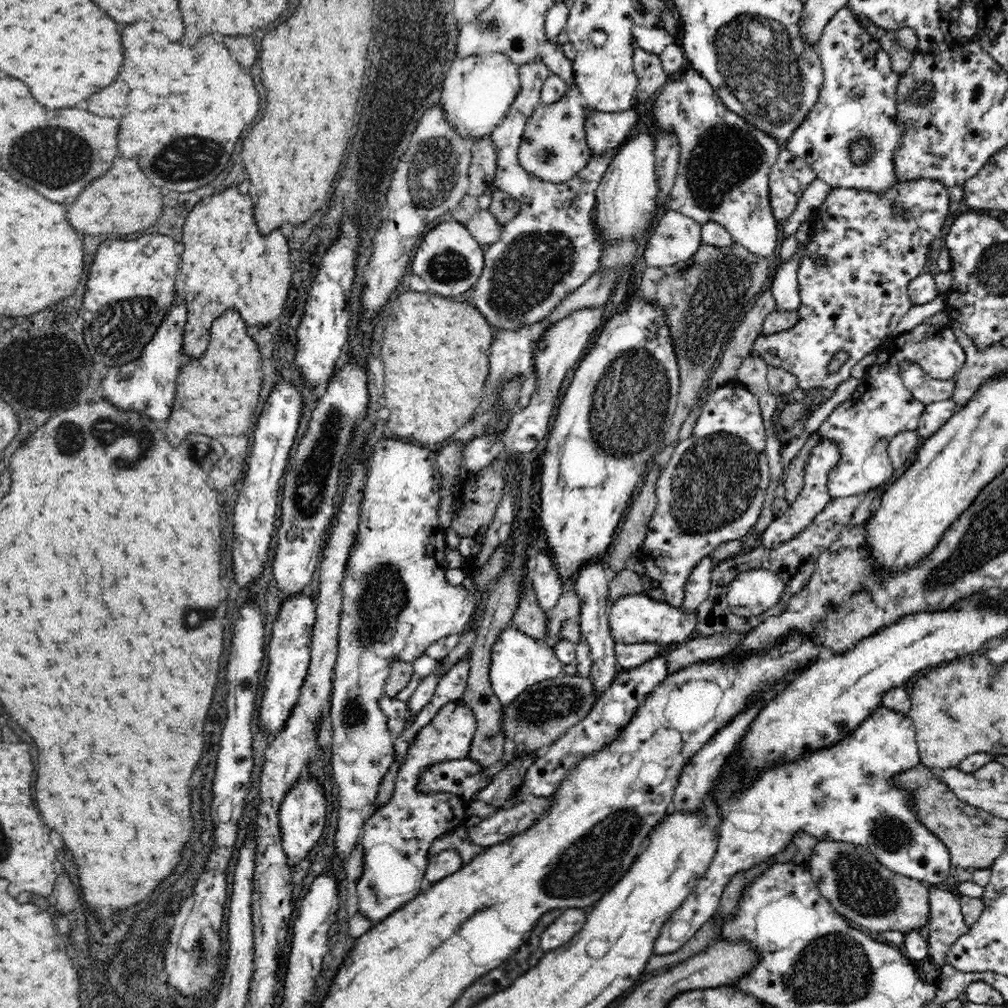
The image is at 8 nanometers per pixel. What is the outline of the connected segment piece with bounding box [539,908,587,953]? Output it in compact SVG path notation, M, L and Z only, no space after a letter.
M564 909L562 915L540 935L540 948L546 953L570 942L586 924L587 910Z

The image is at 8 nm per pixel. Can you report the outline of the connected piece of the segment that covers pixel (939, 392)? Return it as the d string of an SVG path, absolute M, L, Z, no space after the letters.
M905 360L897 365L899 376L904 381L904 387L914 396L914 399L925 406L940 400L950 400L954 396L956 381L934 379L926 376L920 365Z

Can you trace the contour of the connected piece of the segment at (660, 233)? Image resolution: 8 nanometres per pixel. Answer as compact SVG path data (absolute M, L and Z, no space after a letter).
M669 209L652 235L645 239L640 254L647 266L662 268L688 260L702 242L702 225L681 212Z

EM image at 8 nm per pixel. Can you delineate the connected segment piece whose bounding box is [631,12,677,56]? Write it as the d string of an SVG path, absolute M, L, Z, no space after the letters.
M636 12L633 16L631 35L634 50L640 48L656 56L660 56L669 45L677 43L675 37L668 34L667 30L656 26L648 28L640 12Z

